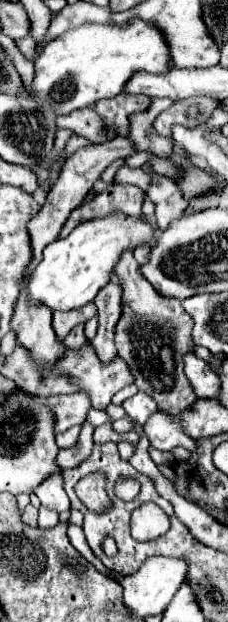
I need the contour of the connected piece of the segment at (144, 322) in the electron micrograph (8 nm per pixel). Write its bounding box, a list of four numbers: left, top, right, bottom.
[115,250,197,414]

